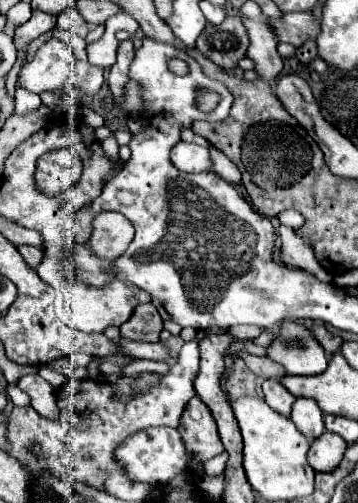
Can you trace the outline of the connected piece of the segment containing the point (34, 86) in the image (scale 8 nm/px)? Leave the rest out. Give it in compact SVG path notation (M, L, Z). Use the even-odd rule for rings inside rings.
M50 39L38 49L36 57L22 67L18 87L36 95L44 91L58 91L70 81L74 61L76 59L68 45L60 39Z

